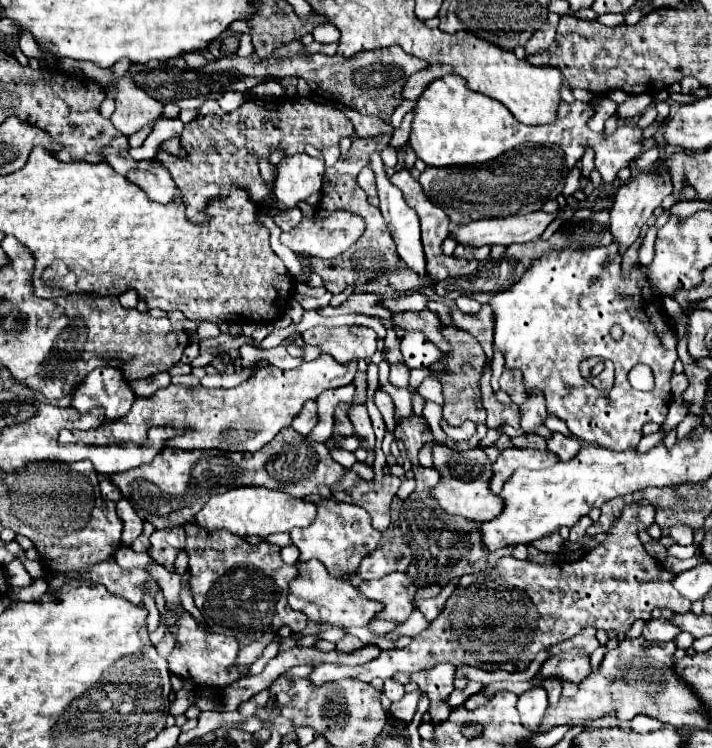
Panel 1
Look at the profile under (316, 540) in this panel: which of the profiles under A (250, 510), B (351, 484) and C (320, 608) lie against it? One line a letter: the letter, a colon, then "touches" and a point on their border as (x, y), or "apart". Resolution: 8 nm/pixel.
A: touches (311, 522)
B: touches (361, 508)
C: touches (324, 566)

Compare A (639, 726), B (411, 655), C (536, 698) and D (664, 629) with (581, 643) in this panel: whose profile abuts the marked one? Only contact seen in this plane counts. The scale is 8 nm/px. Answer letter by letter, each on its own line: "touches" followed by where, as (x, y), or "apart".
A: apart
B: touches (575, 634)
C: apart
D: apart

